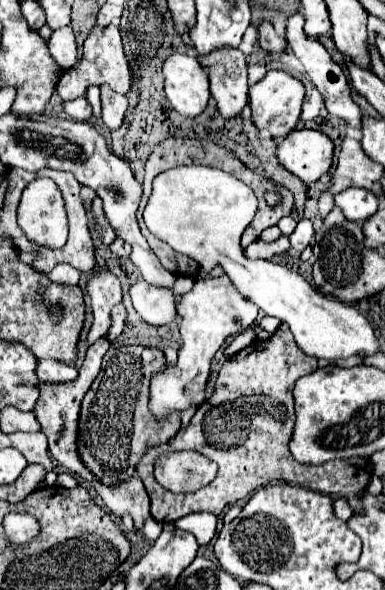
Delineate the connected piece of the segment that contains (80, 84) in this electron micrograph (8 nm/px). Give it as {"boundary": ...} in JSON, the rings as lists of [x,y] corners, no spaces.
{"boundary":[[[110,24],[108,28],[96,28],[90,32],[90,36],[84,42],[84,56],[82,60],[70,70],[64,72],[56,90],[62,96],[62,100],[76,100],[80,96],[86,96],[88,86],[92,84],[108,84],[114,92],[126,96],[130,92],[132,86],[132,74],[130,74],[130,66],[128,66],[128,58],[124,54],[124,46],[122,46],[122,36],[120,36],[120,28],[116,24]]]}

